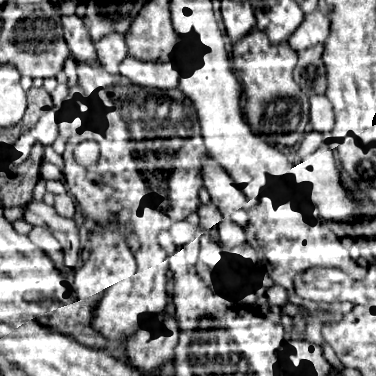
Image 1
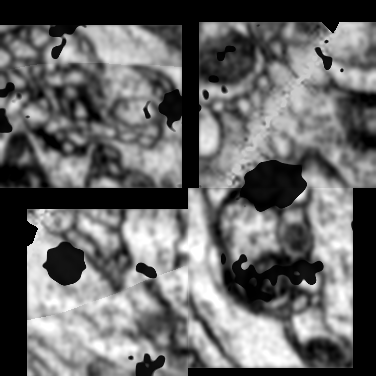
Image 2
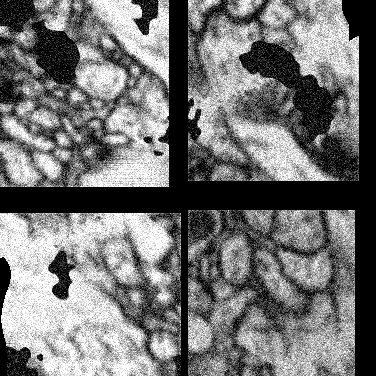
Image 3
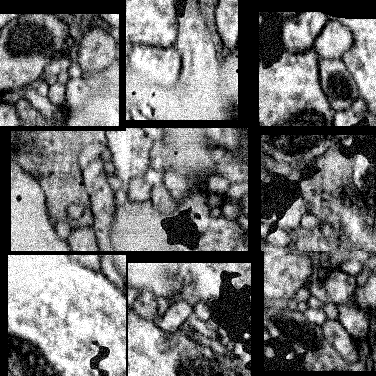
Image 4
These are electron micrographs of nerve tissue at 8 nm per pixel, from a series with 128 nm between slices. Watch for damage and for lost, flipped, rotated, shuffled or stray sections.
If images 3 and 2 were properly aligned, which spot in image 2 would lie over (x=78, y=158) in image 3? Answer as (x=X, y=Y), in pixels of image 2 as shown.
(x=84, y=161)

